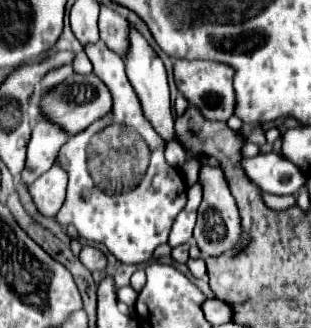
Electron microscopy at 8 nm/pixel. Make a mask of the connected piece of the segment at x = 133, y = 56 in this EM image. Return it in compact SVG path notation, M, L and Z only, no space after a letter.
M129 25L129 47L127 47L127 53L125 53L125 71L127 71L129 83L133 85L135 93L139 95L139 101L141 101L141 105L145 109L145 117L149 117L149 121L153 123L153 127L157 129L157 133L161 133L161 137L165 137L165 141L175 139L165 65L157 57L155 49L147 43L147 39L139 31L135 31L131 25Z

